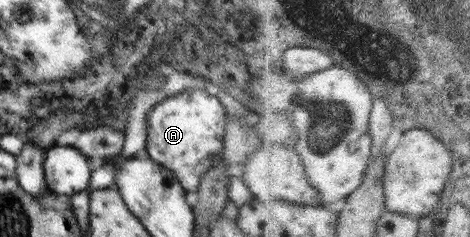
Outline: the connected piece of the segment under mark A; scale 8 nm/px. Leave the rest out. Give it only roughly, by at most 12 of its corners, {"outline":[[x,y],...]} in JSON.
{"outline":[[184,89],[147,116],[148,156],[186,192],[224,156],[226,109]]}

